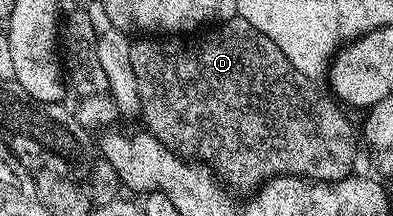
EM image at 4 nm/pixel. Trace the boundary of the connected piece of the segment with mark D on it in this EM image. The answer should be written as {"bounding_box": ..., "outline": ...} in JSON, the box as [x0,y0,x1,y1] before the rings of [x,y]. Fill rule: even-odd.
{"bounding_box":[129,17,357,193],"outline":[[[238,17],[196,37],[138,39],[141,39],[138,43],[137,40],[130,42],[129,48],[131,69],[135,69],[141,98],[140,118],[149,126],[146,127],[148,134],[156,137],[169,151],[182,157],[196,157],[212,165],[218,176],[229,178],[244,193],[252,192],[276,175],[334,183],[354,174],[357,139],[353,136],[352,125],[335,104],[328,103],[317,92],[318,84],[295,69],[279,45],[275,45],[271,37],[259,33],[255,25]]]}

